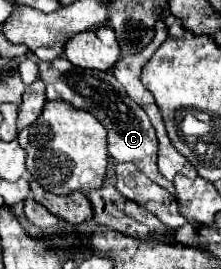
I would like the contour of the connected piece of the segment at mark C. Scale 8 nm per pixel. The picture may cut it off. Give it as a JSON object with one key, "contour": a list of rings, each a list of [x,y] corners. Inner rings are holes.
{"contour":[[[27,56],[39,66],[39,76],[45,82],[45,94],[47,100],[63,98],[65,102],[71,102],[79,106],[81,110],[91,112],[107,130],[107,144],[109,144],[109,154],[115,158],[115,162],[133,162],[145,176],[149,176],[155,184],[163,186],[171,194],[175,194],[173,182],[165,180],[159,170],[157,170],[157,136],[155,128],[149,122],[147,114],[143,108],[135,106],[135,102],[127,96],[123,86],[119,86],[117,78],[111,72],[101,72],[101,70],[83,70],[79,66],[71,66],[67,58],[55,58],[49,62],[43,62],[35,56]]]}

